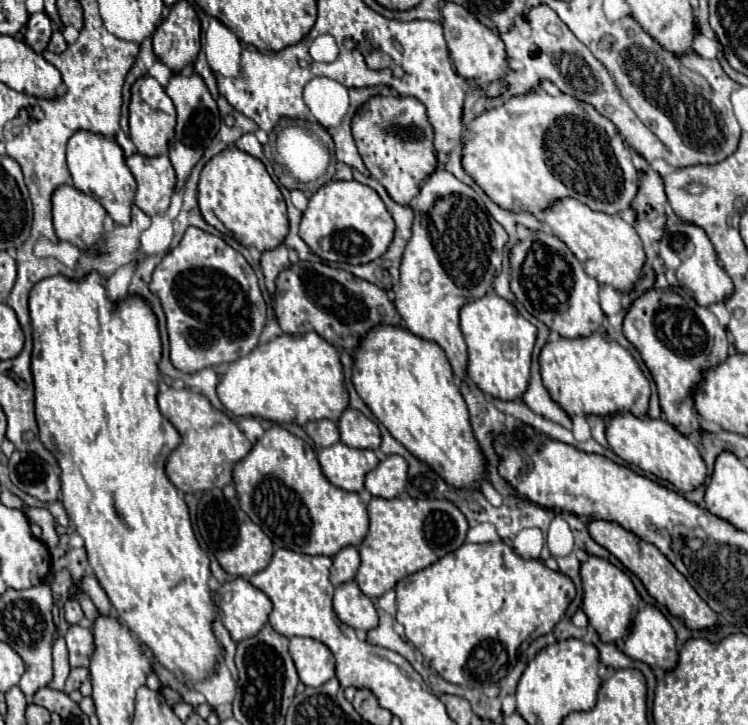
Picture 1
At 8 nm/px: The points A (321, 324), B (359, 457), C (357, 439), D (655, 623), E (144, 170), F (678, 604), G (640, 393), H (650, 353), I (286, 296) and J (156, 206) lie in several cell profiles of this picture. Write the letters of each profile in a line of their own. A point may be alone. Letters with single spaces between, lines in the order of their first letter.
A I
B
C
D
E J
F
G
H

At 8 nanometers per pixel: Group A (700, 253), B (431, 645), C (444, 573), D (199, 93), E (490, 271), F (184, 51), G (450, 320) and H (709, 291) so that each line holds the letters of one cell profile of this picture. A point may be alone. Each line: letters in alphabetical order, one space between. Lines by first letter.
A H
B C
D
E G
F

